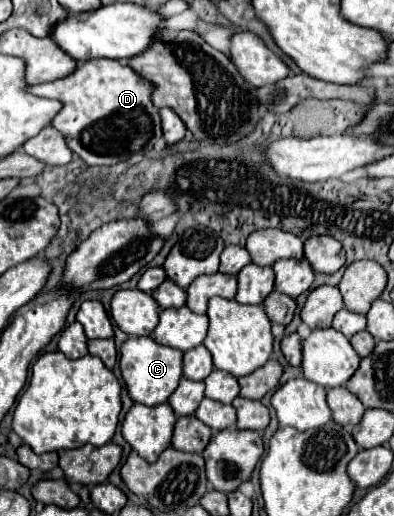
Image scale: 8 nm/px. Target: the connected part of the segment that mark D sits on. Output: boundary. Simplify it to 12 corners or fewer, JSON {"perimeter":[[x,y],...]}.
{"perimeter":[[114,59],[30,85],[52,127],[88,165],[162,137],[146,83]]}

